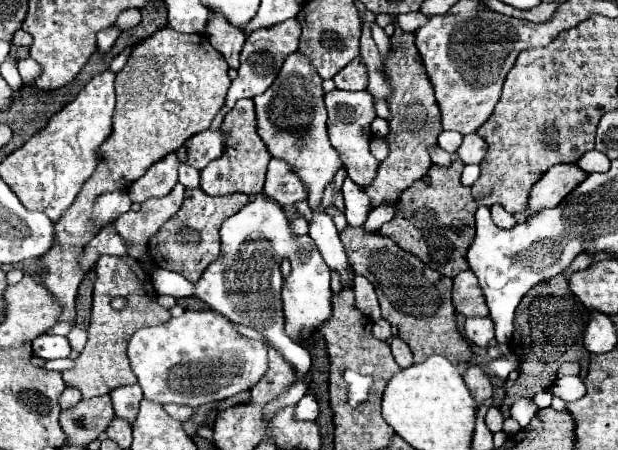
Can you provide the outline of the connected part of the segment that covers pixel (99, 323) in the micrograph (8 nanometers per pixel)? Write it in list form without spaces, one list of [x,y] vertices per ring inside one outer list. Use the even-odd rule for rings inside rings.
[[[103,255],[95,265],[95,291],[93,291],[93,311],[89,323],[89,339],[85,349],[81,351],[75,367],[63,371],[63,381],[67,387],[77,387],[83,399],[107,395],[117,387],[137,383],[135,375],[131,373],[129,359],[127,359],[127,343],[131,335],[149,325],[159,325],[171,319],[171,313],[157,303],[157,293],[151,285],[151,277],[143,271],[137,259],[133,257],[113,257]],[[113,297],[125,297],[127,305],[121,311],[111,307]]]

